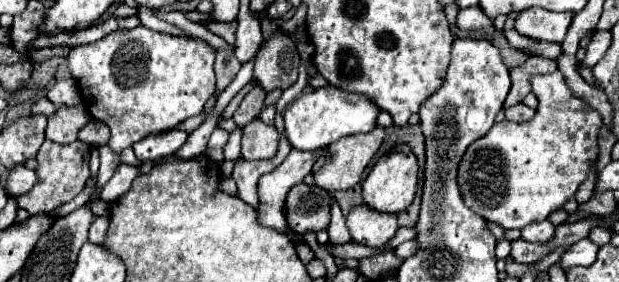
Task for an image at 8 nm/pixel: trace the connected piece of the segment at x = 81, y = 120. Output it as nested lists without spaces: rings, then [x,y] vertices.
[[[65,106],[57,110],[55,116],[49,118],[49,126],[47,126],[47,140],[57,142],[57,144],[71,144],[77,140],[77,132],[81,126],[85,126],[91,120],[91,116],[87,114],[85,106],[67,110]]]

